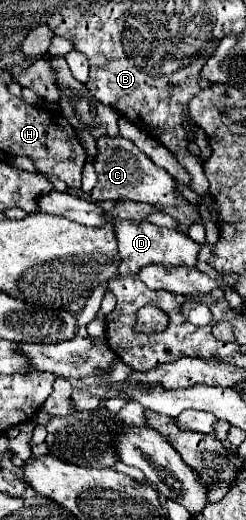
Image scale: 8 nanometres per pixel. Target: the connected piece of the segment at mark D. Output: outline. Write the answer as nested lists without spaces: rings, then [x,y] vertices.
[[[115,221],[115,233],[117,233],[117,243],[119,243],[119,253],[121,253],[121,265],[119,265],[119,275],[135,275],[141,267],[147,265],[165,265],[165,267],[195,267],[197,265],[197,255],[201,249],[201,243],[195,243],[189,239],[185,233],[167,229],[167,227],[157,227],[149,221],[135,223],[135,221]]]

